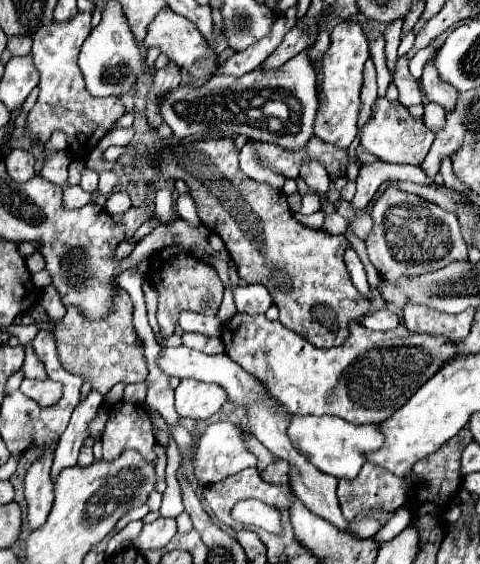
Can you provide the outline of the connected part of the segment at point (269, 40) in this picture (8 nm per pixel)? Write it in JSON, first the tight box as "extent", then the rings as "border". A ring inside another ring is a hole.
{"extent":[215,16,295,76],"border":[[[279,16],[273,26],[271,32],[261,38],[259,42],[251,44],[247,50],[243,52],[235,52],[231,54],[225,62],[221,62],[215,70],[215,74],[225,74],[225,76],[243,76],[247,72],[257,70],[267,58],[269,54],[279,46],[279,42],[283,40],[283,34],[287,34],[287,30],[291,30],[291,26],[295,26],[293,18],[287,16]]]}

